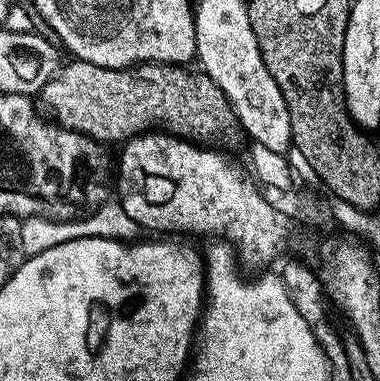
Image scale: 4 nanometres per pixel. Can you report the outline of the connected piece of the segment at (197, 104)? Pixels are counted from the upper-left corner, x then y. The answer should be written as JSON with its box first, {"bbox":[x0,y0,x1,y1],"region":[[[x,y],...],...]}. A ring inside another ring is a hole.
{"bbox":[41,59,237,143],"region":[[[76,59],[69,61],[68,65],[66,62],[41,90],[44,105],[42,108],[51,109],[50,116],[62,128],[83,133],[97,143],[123,143],[152,127],[162,127],[166,132],[195,139],[215,137],[218,133],[231,133],[237,129],[235,108],[231,106],[231,100],[223,94],[221,87],[217,87],[217,83],[213,83],[213,79],[202,71],[190,73],[182,64],[172,63],[144,63],[134,64],[125,69],[110,69]]]}

